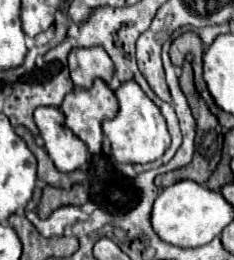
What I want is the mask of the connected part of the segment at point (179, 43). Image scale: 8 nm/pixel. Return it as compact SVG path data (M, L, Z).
M186 32L178 36L170 46L170 60L174 60L174 66L182 66L186 60L186 54L192 54L192 68L194 68L194 82L196 90L202 98L210 98L206 84L202 82L202 42L194 32Z

